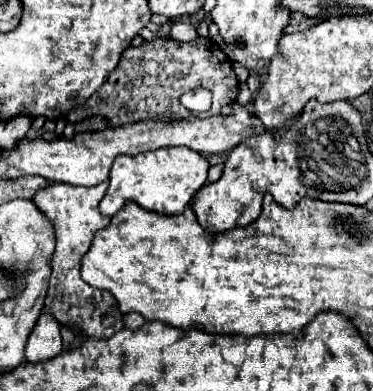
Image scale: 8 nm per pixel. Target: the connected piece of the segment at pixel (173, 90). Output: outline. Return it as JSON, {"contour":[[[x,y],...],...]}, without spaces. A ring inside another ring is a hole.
{"contour":[[[172,38],[146,40],[138,48],[126,48],[118,66],[108,76],[108,84],[100,86],[88,102],[72,108],[66,118],[68,122],[80,122],[86,116],[102,116],[112,126],[140,122],[156,116],[184,120],[190,116],[210,118],[220,114],[222,106],[234,102],[238,92],[238,80],[232,70],[232,62],[210,38],[196,38],[192,42],[176,42]],[[208,88],[212,92],[212,108],[204,114],[194,114],[180,104],[184,92]]]}

